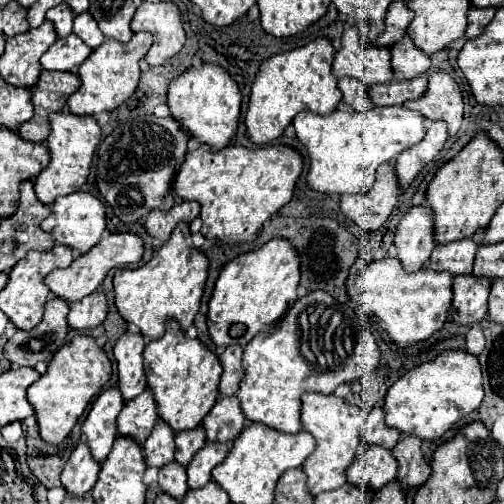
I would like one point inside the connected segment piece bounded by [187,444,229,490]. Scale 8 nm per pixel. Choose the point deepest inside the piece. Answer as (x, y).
(199, 470)

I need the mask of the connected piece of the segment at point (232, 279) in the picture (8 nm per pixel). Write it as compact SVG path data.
M271 240L265 248L251 250L231 260L215 282L213 296L209 300L207 326L215 346L247 346L259 332L271 328L297 300L299 284L299 260L297 252L285 244L285 240Z

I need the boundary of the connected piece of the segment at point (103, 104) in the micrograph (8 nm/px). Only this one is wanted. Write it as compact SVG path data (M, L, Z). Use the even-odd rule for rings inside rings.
M147 32L133 34L133 38L127 44L117 44L117 40L107 38L97 50L93 50L93 54L89 54L85 64L81 64L77 72L81 86L67 100L69 112L77 116L95 116L99 112L111 112L119 108L135 92L139 84L141 60L145 52L151 48L151 42L153 42L153 36L149 36Z

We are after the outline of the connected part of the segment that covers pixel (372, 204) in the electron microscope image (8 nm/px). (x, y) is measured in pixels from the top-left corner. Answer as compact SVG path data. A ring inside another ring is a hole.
M385 164L385 168L377 170L377 180L367 194L341 196L339 204L343 214L351 218L361 232L369 234L385 224L385 220L389 218L389 214L397 204L397 194L399 188L397 188L395 172L389 164Z

